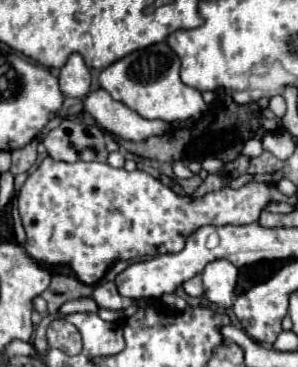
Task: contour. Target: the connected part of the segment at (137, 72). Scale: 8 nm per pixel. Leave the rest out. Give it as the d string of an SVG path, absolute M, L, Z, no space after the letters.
M166 43L150 45L142 51L134 51L116 63L108 65L98 81L102 89L106 89L116 101L124 103L126 107L134 109L140 117L146 119L162 119L162 121L186 121L186 119L200 119L206 113L206 103L202 101L200 91L186 87L180 81L180 59Z

